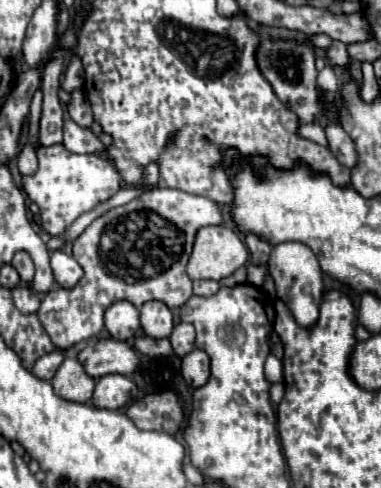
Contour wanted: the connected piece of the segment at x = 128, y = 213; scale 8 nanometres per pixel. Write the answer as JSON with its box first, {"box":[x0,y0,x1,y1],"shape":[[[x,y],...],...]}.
{"box":[38,187,220,351],"shape":[[[162,187],[146,189],[140,197],[132,199],[130,203],[114,207],[94,219],[90,227],[72,245],[72,257],[84,269],[84,277],[70,289],[48,291],[38,309],[40,323],[56,345],[56,351],[66,351],[90,337],[96,337],[104,329],[104,311],[116,301],[128,299],[138,309],[152,299],[166,303],[170,309],[184,305],[192,297],[192,281],[186,273],[186,263],[192,253],[196,231],[206,225],[220,225],[220,221],[220,209],[214,201],[178,189]]]}

